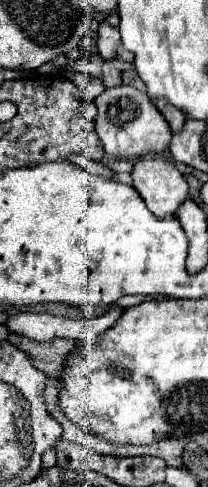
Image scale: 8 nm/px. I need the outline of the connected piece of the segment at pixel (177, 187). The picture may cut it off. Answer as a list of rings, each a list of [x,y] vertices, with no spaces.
[[[144,156],[134,164],[134,188],[158,218],[176,216],[188,198],[188,182],[162,156]]]

